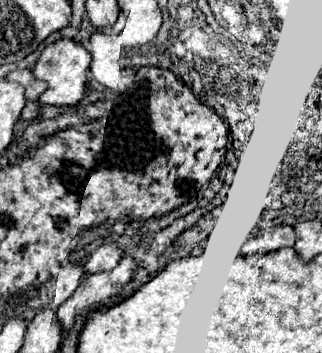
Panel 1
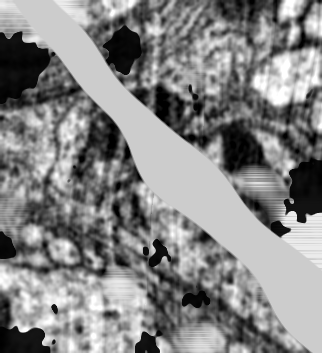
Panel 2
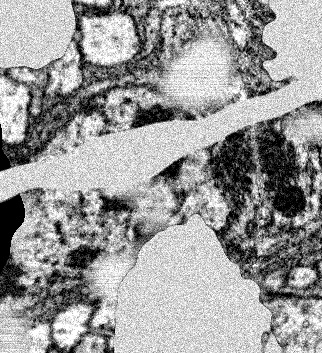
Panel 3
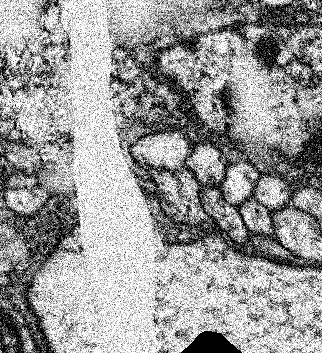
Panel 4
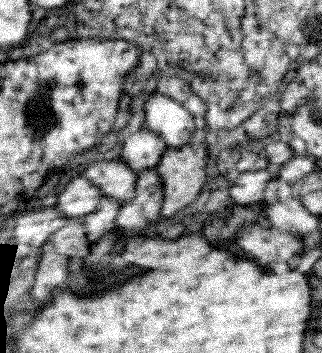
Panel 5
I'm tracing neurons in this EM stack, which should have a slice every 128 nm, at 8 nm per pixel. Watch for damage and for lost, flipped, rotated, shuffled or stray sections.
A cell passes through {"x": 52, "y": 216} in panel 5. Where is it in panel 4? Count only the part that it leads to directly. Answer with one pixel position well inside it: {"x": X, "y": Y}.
{"x": 305, "y": 199}

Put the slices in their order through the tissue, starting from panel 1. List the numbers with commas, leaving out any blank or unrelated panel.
1, 2, 3, 4, 5

